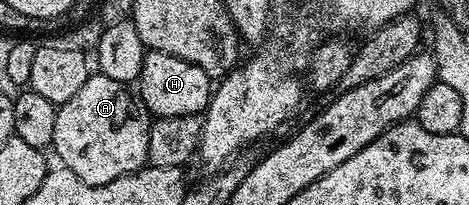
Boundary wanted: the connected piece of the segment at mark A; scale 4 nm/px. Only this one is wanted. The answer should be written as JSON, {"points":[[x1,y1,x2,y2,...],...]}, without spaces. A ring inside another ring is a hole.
{"points":[[100,74,90,75,87,82,83,82,83,86,71,97,67,102,63,102,57,109,57,117,55,118,55,128,53,141,51,143,52,150,57,151,57,156,64,167,70,168,83,182,87,182,91,186,103,186,107,182,115,182,115,178,123,178,127,174,137,172,147,164,147,134,149,133,150,117,147,115,144,107,129,93,130,89,124,84,115,82,111,78]]}

